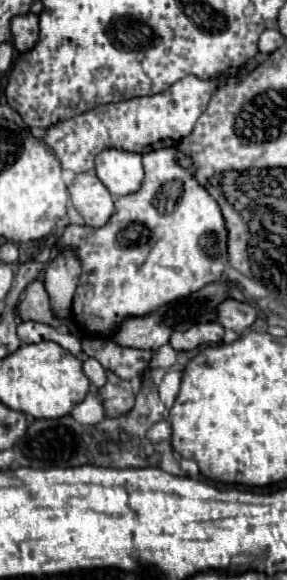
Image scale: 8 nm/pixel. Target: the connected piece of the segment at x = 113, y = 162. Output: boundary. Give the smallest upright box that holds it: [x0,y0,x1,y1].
[95,150,143,196]

